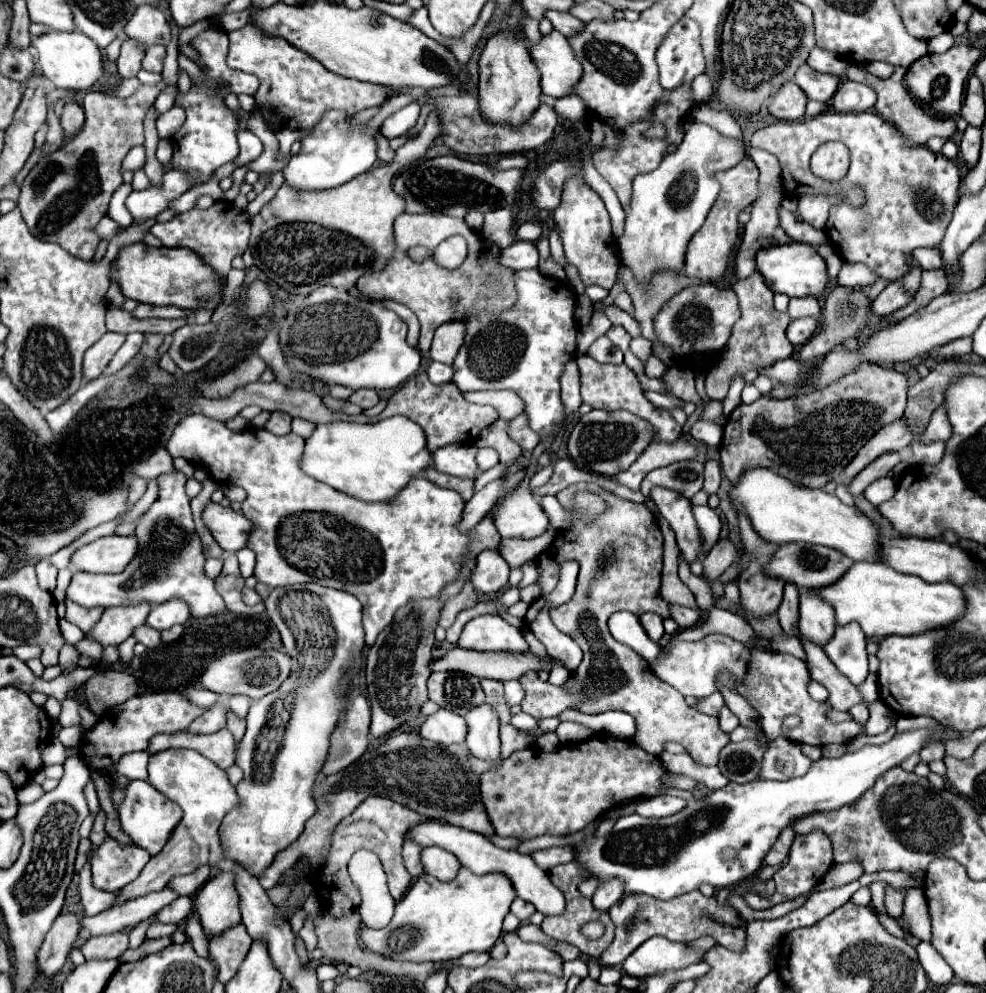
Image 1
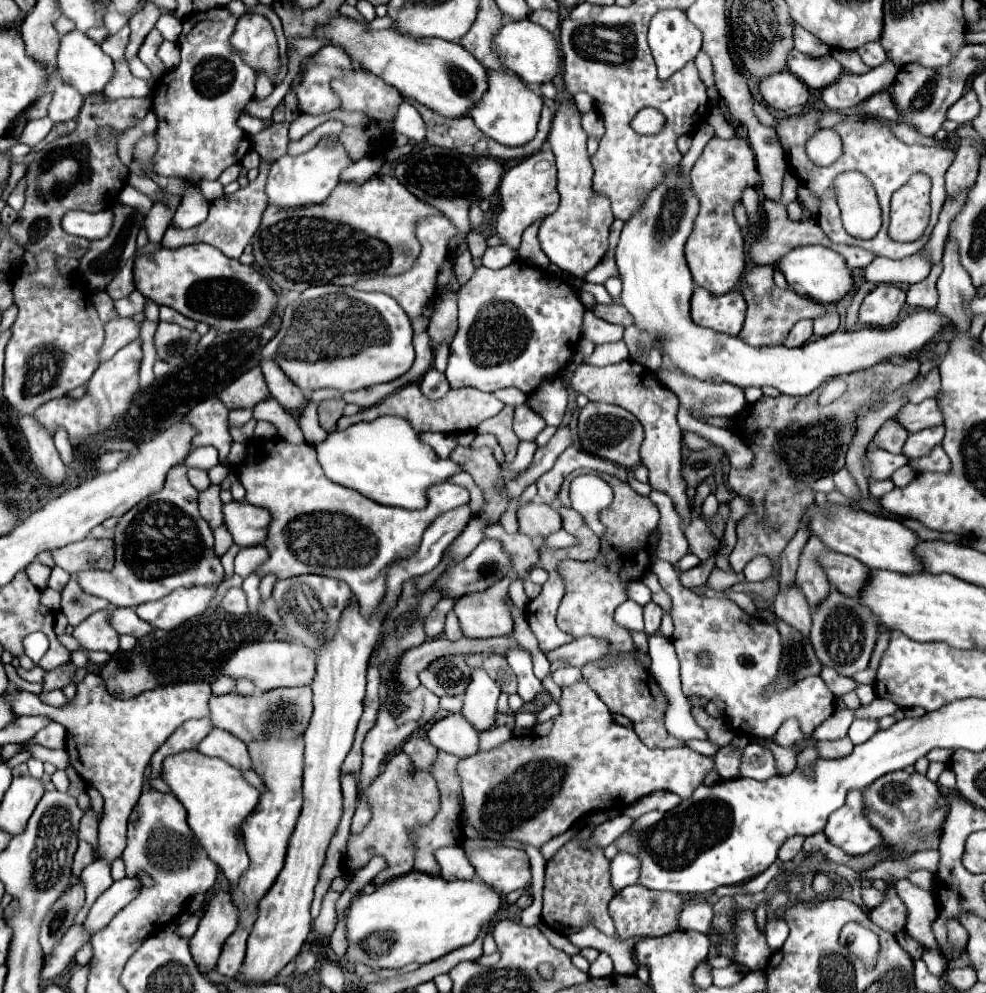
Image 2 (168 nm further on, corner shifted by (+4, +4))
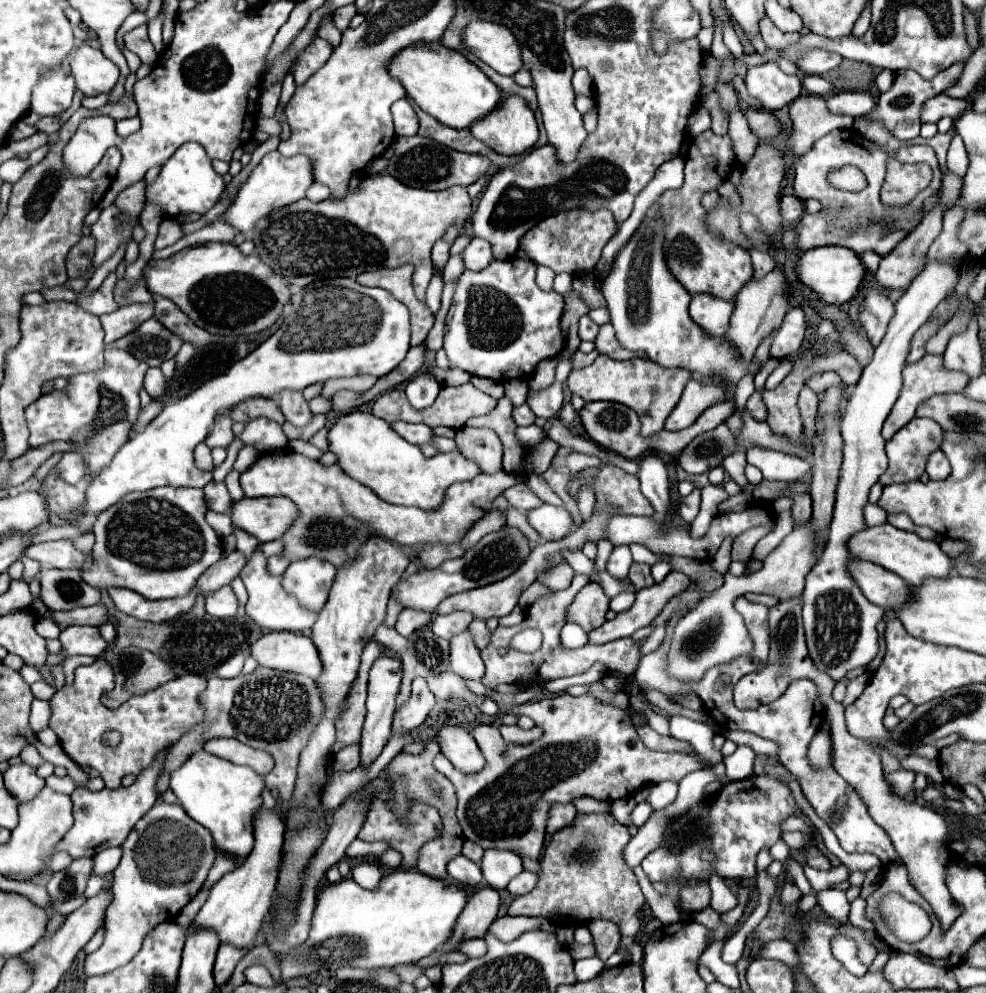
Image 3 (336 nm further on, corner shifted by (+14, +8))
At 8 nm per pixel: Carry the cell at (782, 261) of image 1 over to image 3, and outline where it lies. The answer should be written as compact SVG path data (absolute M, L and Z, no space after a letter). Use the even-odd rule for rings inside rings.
M821 246L821 248L807 250L803 252L795 268L805 286L817 292L819 298L825 300L827 304L837 304L837 306L849 302L857 294L861 280L865 278L865 272L867 272L861 258L853 250L843 246Z

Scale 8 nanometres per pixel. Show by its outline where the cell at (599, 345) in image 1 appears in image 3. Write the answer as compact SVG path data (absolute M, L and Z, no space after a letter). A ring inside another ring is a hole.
M593 350L593 352L589 352L589 354L585 354L585 352L575 352L573 356L571 356L571 366L577 370L577 368L583 368L583 366L589 366L591 362L595 362L595 358L599 356L599 352L597 350Z

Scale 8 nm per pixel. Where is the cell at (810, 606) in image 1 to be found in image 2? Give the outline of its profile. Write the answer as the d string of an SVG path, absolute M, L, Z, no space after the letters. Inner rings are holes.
M809 538L803 554L801 554L801 564L797 570L797 578L795 578L795 586L803 592L803 596L807 598L807 604L811 608L817 608L827 596L831 586L827 584L827 578L823 576L823 570L819 568L819 564L815 562L815 556L825 550L819 540Z

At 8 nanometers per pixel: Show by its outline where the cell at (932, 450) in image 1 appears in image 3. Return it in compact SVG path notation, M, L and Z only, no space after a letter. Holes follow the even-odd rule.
M941 450L933 452L933 456L929 456L927 474L929 474L931 480L945 480L951 474L951 464Z

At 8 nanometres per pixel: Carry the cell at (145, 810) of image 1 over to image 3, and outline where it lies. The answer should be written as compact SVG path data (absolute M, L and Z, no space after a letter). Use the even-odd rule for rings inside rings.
M157 800L145 818L137 822L123 844L121 864L113 878L113 904L105 916L105 940L99 950L87 956L87 976L107 974L125 966L139 952L143 938L161 922L175 920L207 880L207 872L215 860L215 844L211 832L191 820L179 804Z

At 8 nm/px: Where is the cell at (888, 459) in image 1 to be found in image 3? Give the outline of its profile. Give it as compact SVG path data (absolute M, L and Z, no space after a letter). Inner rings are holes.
M925 354L919 362L915 364L907 364L903 370L903 388L901 394L891 410L891 414L887 416L885 424L883 424L883 438L889 440L899 428L903 428L909 420L915 418L915 410L919 408L919 404L923 404L925 400L929 400L935 394L949 394L949 392L963 392L965 384L969 382L969 376L965 372L957 372L957 370L947 370L943 366L943 356L935 356L935 354Z

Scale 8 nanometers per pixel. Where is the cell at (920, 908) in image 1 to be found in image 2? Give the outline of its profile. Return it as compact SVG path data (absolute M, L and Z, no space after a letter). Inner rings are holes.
M887 888L885 892L887 892L887 898L877 908L869 910L869 916L883 930L889 930L891 934L897 934L901 928L905 928L907 908L893 888Z

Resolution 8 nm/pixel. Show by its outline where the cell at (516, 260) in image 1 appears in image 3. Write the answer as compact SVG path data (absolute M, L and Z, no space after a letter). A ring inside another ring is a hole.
M473 238L467 244L467 248L461 252L461 256L463 256L463 264L465 264L467 270L479 272L481 268L489 266L489 262L493 260L493 256L491 256L491 244L487 244L481 238Z

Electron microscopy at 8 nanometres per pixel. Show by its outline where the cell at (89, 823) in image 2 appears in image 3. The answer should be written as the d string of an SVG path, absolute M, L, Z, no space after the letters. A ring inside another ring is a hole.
M167 750L159 752L153 766L149 766L147 772L137 776L137 780L129 788L117 788L117 790L103 788L97 792L87 788L77 788L71 794L75 824L63 836L63 840L53 848L53 852L63 850L71 858L81 858L81 856L95 856L97 852L111 846L121 846L129 836L129 832L133 830L133 826L137 824L137 820L141 820L157 800L155 784L157 784L157 776L161 774L161 758L165 758L165 754Z

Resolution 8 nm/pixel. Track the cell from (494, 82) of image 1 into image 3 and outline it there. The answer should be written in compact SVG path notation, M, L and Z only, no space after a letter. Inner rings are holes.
M503 96L501 108L497 108L497 112L491 112L489 116L473 124L471 134L483 144L487 144L489 148L493 148L497 154L505 154L505 156L517 156L517 154L527 152L529 148L533 148L533 144L539 138L535 114L529 110L525 100L519 96Z

